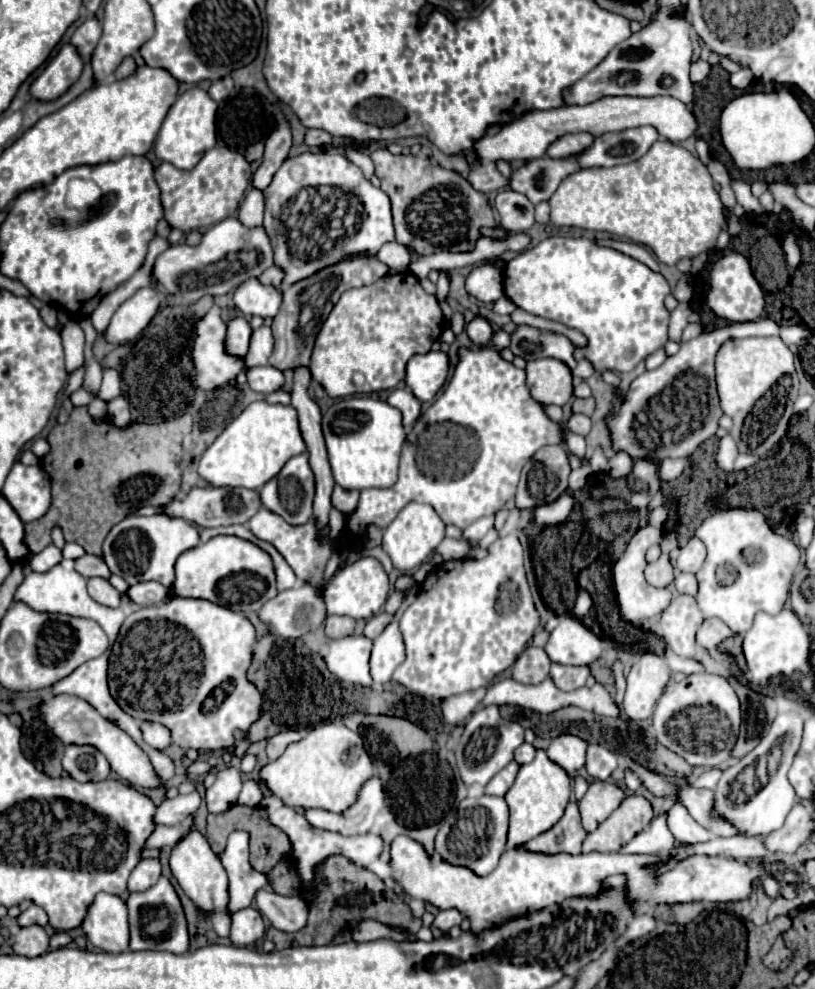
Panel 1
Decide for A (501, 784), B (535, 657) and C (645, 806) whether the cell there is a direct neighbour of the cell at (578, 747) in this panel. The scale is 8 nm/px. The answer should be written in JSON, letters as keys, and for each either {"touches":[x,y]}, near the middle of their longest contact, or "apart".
{"A":"apart","B":"apart","C":"apart"}

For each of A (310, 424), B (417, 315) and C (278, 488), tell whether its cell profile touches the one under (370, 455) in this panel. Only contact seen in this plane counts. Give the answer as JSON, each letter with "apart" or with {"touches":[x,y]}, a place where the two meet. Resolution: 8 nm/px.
{"A":{"touches":[326,449]},"B":{"touches":[351,396]},"C":"apart"}

